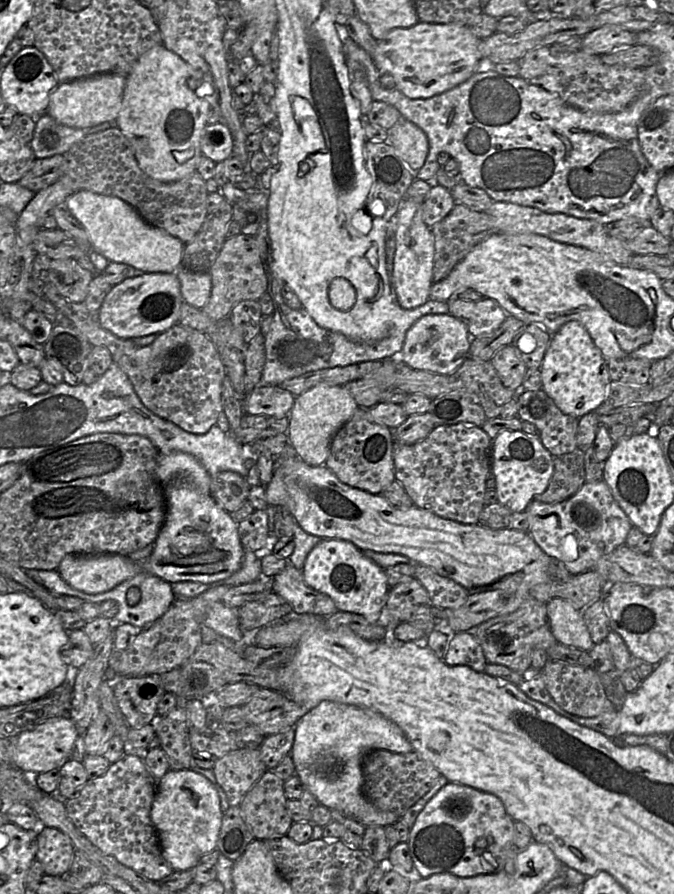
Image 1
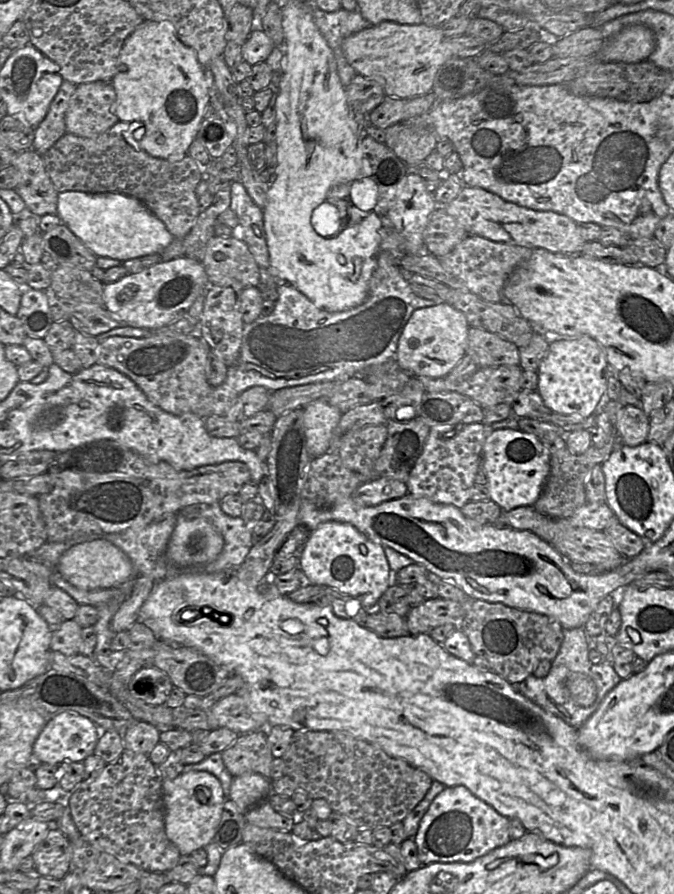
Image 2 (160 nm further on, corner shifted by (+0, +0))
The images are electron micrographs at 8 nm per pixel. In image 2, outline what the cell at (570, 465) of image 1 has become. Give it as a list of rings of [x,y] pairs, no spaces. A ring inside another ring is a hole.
[[[613,428],[609,441],[602,448],[591,445],[586,452],[580,455],[573,455],[567,448],[564,448],[551,455],[549,476],[541,496],[533,505],[538,513],[553,519],[565,519],[571,517],[587,502],[585,485],[588,473],[595,465],[601,465],[613,451],[618,450],[615,448],[614,432],[616,431]]]

